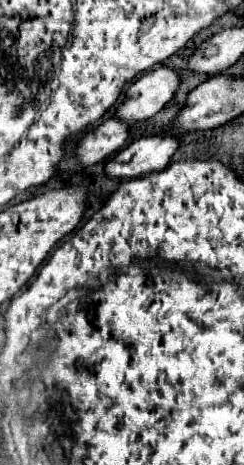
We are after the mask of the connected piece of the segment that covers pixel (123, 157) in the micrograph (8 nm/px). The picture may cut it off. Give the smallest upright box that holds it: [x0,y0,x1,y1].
[104,135,180,179]

